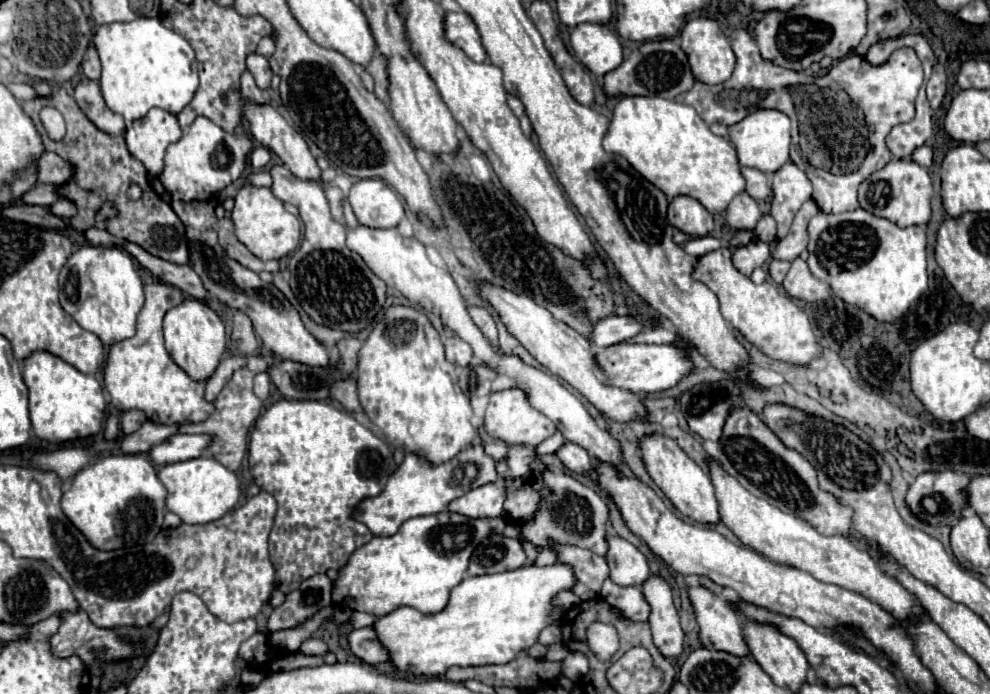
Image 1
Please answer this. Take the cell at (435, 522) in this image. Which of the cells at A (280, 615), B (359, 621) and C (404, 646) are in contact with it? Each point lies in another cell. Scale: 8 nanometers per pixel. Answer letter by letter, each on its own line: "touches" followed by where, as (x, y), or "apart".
A: touches (331, 594)
B: touches (367, 612)
C: touches (422, 611)

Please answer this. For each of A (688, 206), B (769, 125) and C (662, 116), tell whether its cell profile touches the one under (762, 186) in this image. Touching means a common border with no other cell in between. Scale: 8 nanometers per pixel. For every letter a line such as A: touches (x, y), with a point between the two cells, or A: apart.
A: apart
B: touches (756, 168)
C: touches (743, 177)

